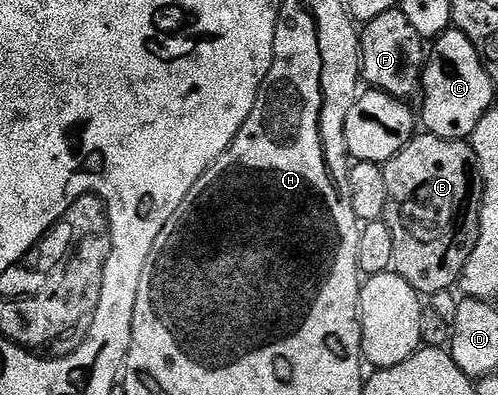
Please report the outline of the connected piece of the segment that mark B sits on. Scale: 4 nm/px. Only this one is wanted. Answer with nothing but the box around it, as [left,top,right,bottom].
[383,132,479,296]

